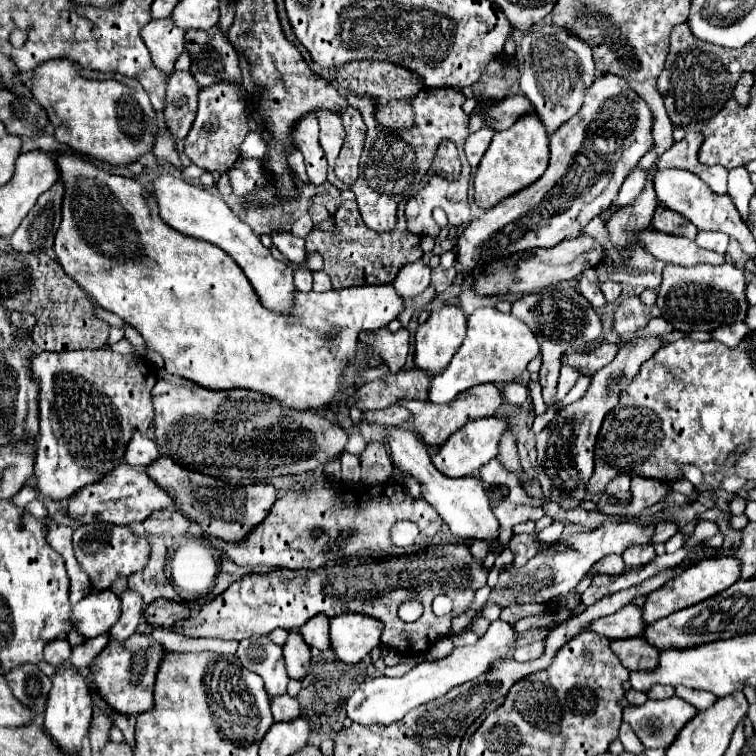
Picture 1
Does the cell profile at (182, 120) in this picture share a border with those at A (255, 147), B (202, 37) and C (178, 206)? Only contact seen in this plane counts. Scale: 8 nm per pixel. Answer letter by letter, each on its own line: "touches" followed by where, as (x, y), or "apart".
A: apart
B: touches (194, 77)
C: apart

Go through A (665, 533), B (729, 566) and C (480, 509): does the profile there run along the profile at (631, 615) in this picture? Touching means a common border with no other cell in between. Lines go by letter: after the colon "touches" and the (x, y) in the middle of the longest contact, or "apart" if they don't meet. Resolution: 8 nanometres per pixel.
A: apart
B: touches (643, 617)
C: apart

